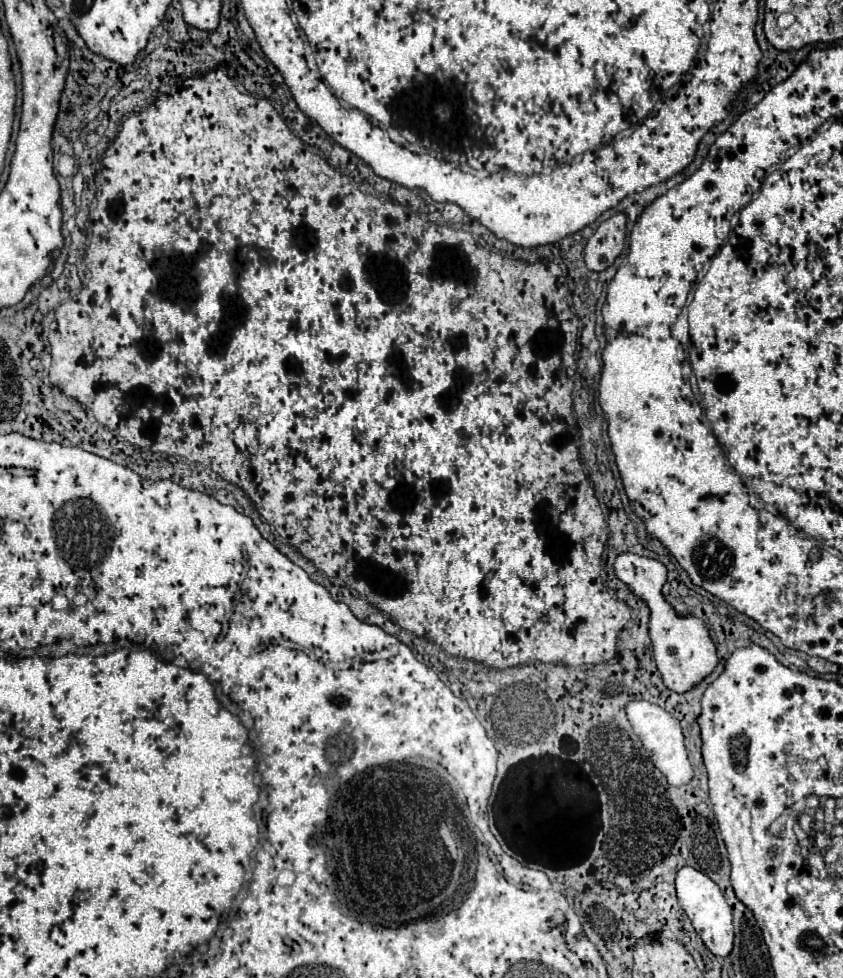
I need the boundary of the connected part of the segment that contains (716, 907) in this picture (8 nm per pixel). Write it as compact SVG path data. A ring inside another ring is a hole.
M684 866L676 874L676 894L678 894L680 908L690 918L692 926L696 928L698 936L708 946L708 950L718 958L726 958L730 954L732 942L734 942L732 910L730 910L726 898L722 896L718 884L714 880L710 880L704 872L700 872L700 870L692 868L692 866Z

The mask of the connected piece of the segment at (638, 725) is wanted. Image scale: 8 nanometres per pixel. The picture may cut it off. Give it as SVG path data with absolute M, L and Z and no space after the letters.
M646 700L628 702L626 714L628 714L628 720L630 720L636 736L640 738L644 748L650 752L654 766L668 778L668 784L672 784L672 786L688 784L692 778L692 766L688 762L688 752L684 746L684 736L682 736L682 728L680 728L678 720L674 720L664 708L650 704Z

